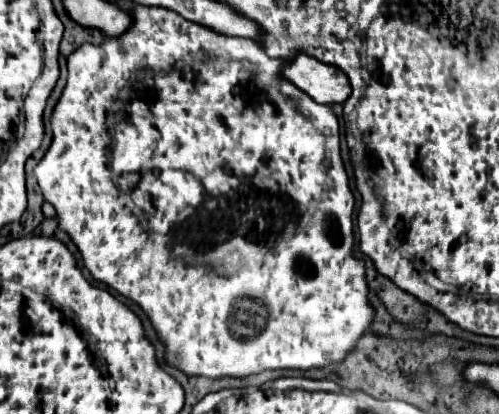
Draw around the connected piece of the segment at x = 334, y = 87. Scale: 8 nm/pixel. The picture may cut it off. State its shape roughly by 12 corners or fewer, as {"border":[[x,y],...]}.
{"border":[[299,54],[283,76],[319,104],[345,102],[337,66]]}

